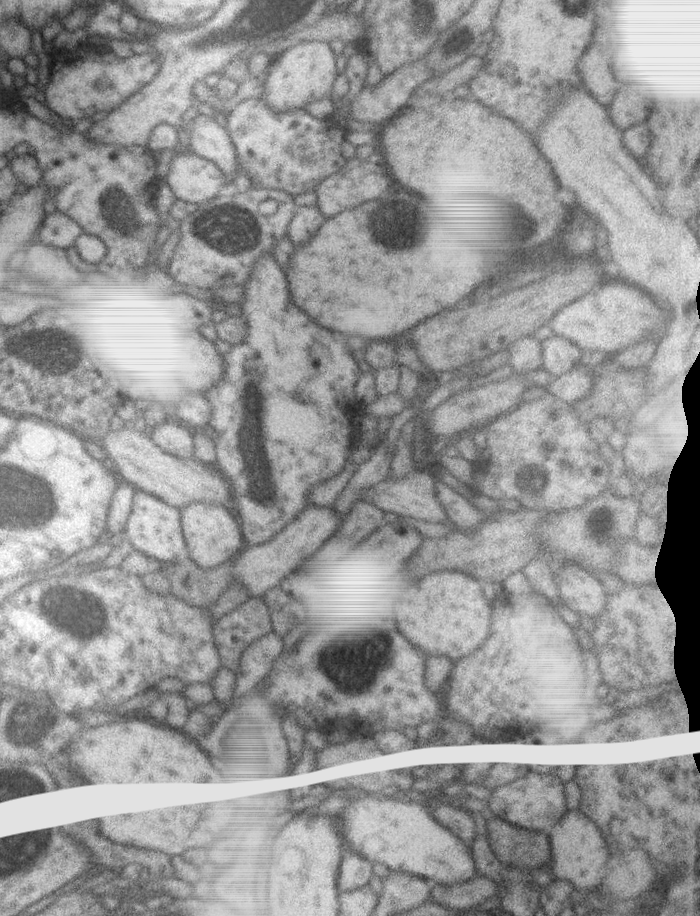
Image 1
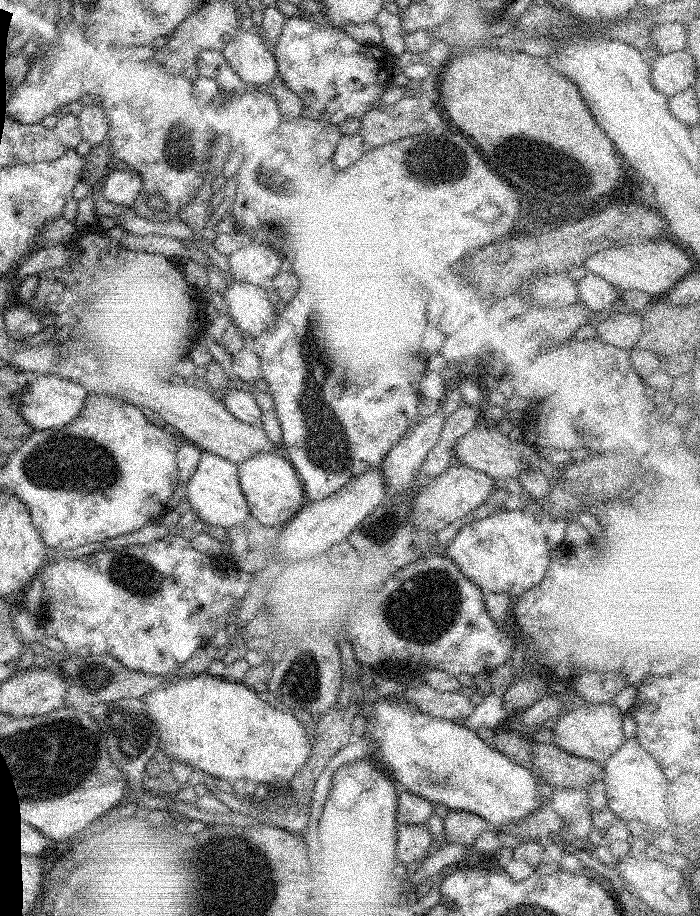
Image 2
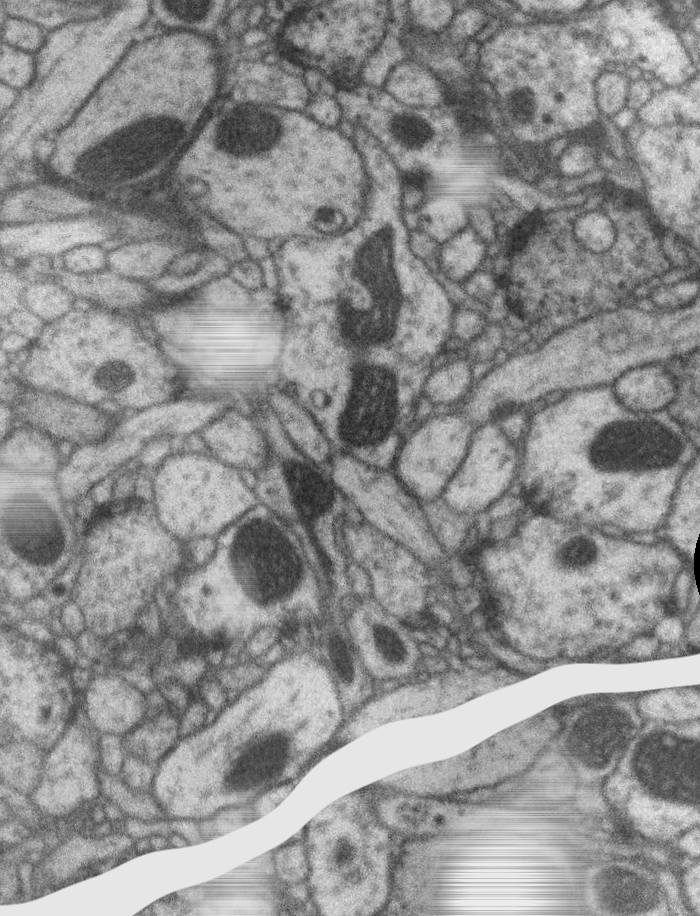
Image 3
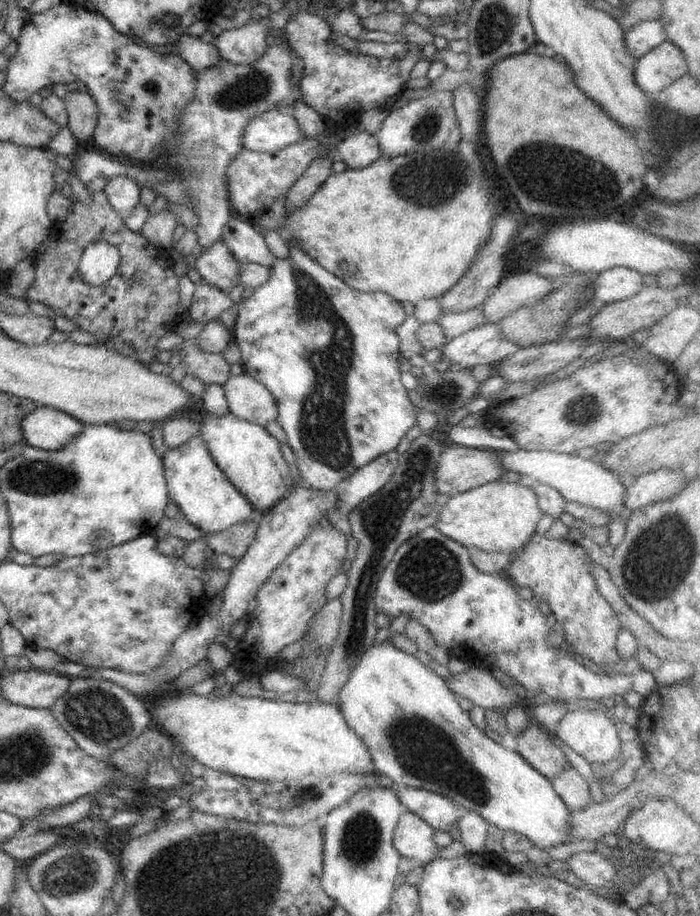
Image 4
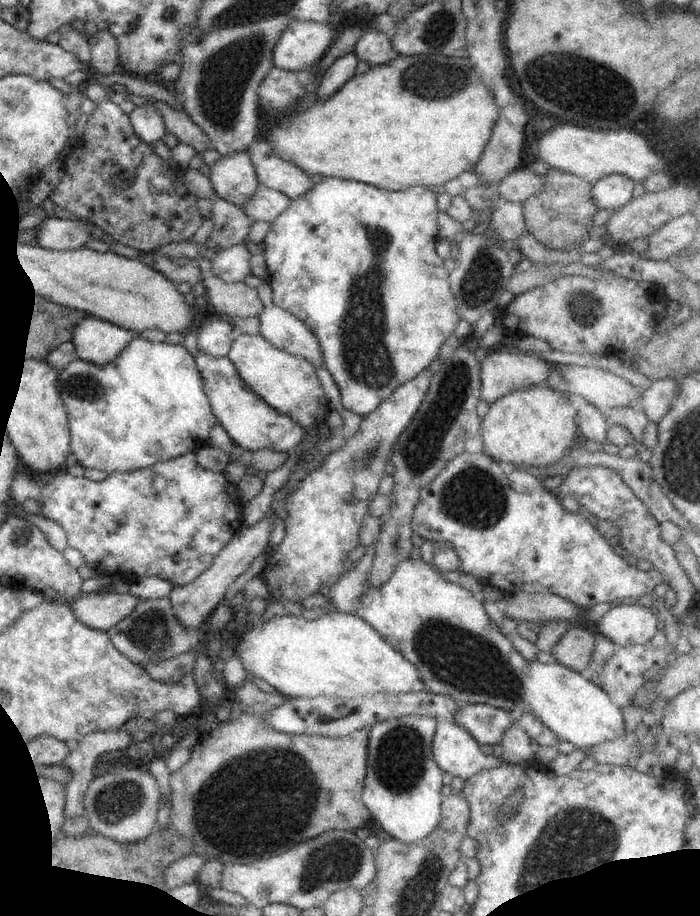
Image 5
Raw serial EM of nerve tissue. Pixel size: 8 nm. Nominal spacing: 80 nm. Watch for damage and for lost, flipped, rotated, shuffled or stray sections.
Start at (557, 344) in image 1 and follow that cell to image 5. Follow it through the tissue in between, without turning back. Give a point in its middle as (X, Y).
(609, 194)

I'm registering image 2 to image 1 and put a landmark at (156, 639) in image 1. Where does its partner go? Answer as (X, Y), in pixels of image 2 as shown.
(215, 596)

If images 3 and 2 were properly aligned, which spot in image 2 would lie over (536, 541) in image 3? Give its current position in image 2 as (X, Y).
(167, 559)

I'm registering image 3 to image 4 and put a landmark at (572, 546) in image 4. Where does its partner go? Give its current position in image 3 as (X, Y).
(116, 516)

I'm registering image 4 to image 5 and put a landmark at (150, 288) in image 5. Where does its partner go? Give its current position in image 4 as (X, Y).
(120, 379)

